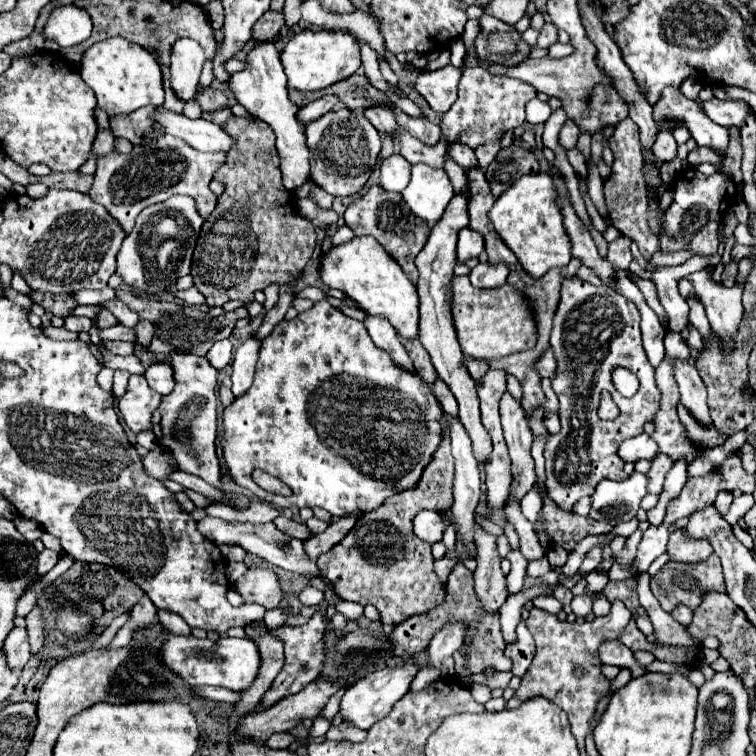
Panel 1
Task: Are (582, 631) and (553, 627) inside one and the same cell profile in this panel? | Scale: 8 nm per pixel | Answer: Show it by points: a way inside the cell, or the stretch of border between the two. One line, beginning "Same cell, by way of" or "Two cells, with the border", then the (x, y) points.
Same cell, by way of (568, 627)

